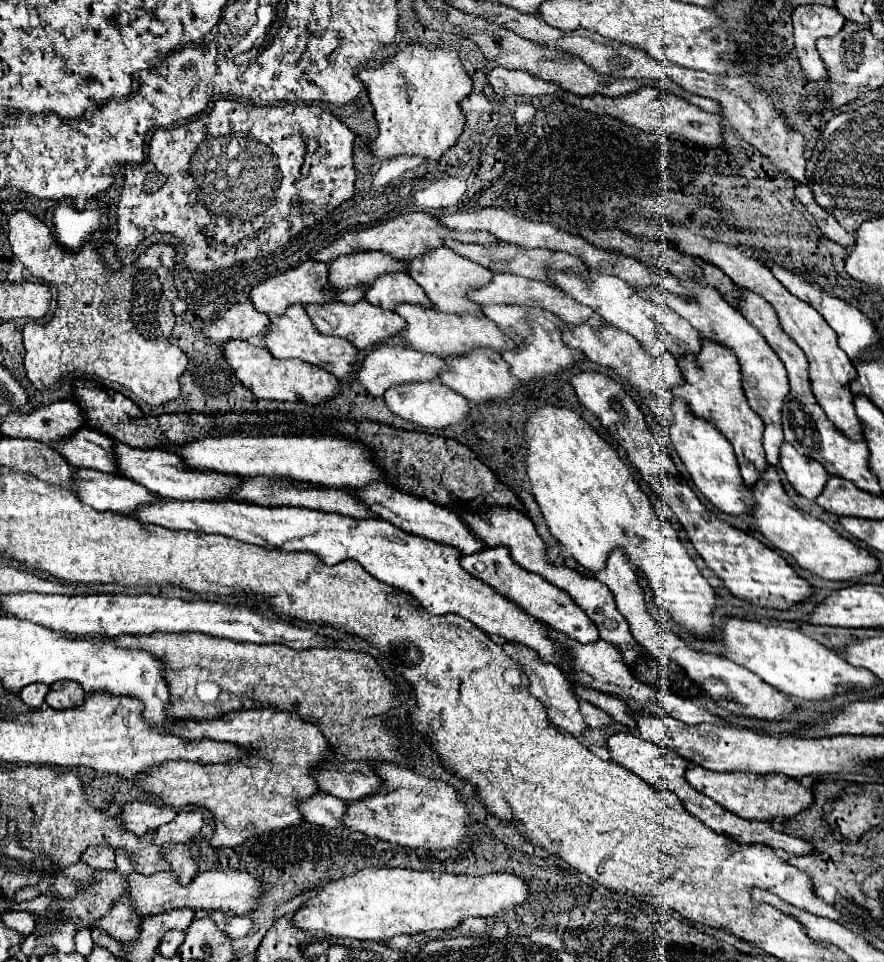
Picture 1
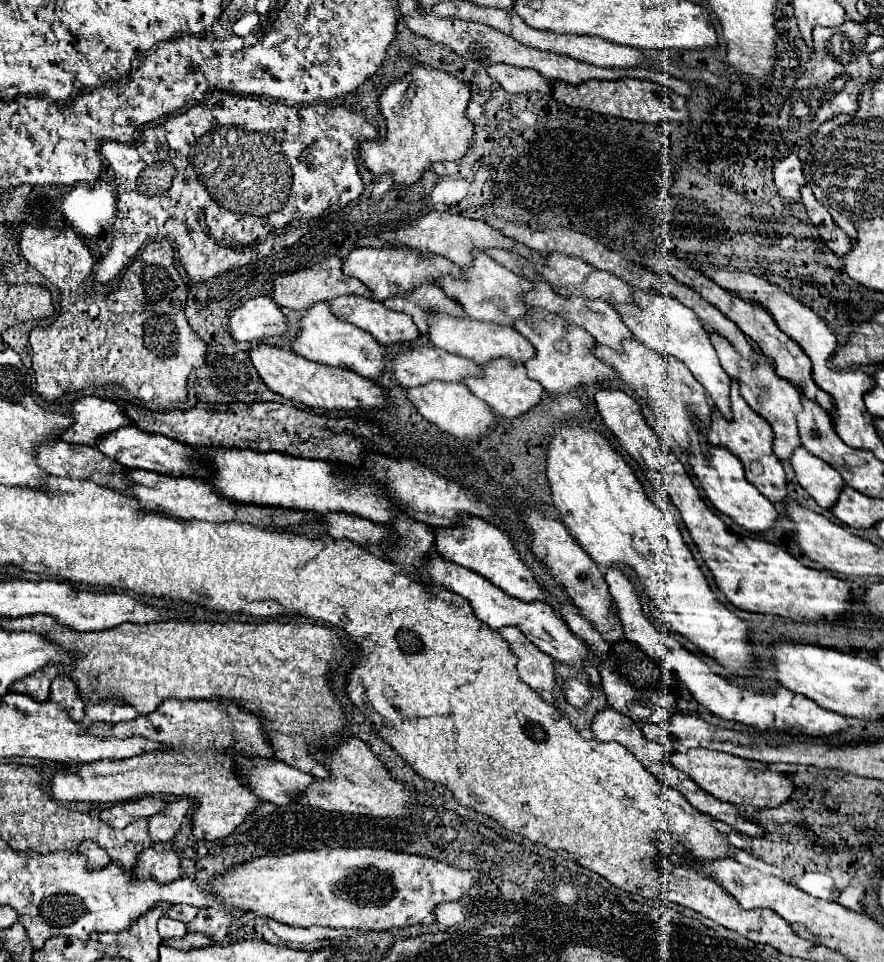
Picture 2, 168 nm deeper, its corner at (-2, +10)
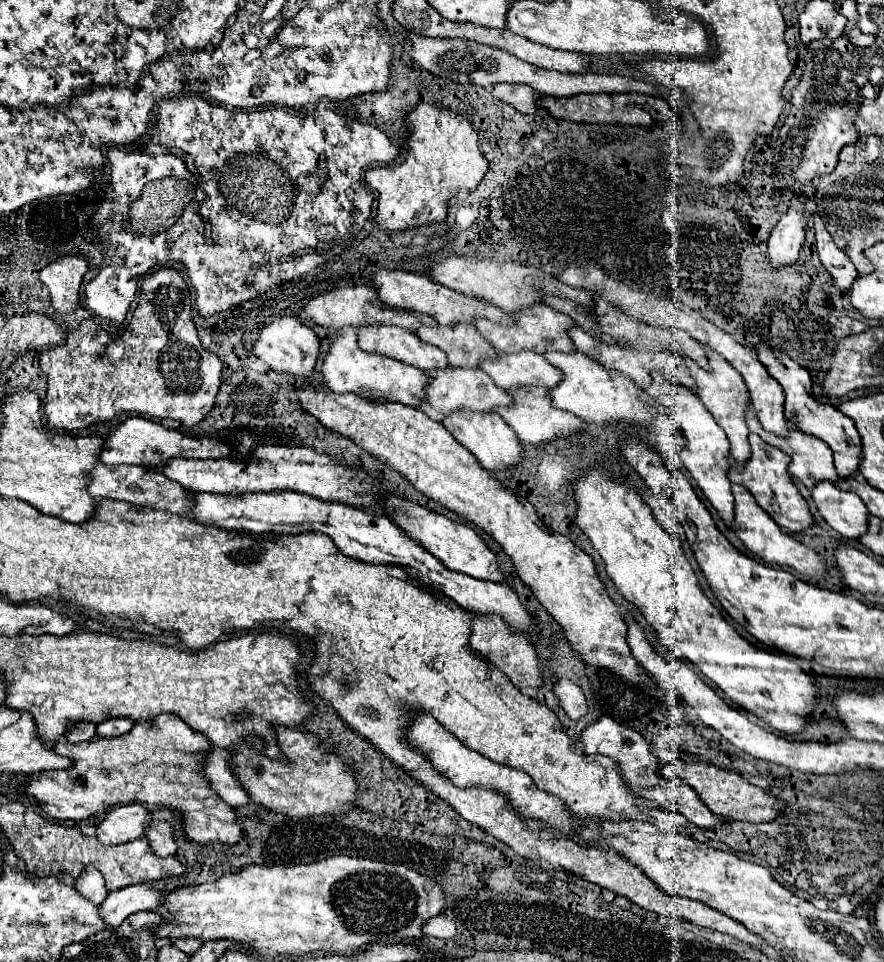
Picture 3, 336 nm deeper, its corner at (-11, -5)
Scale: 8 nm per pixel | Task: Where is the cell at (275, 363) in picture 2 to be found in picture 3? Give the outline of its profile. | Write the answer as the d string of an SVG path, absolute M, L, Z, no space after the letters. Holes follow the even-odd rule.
M296 388L296 394L300 406L316 416L326 428L350 438L360 448L374 454L382 464L400 472L424 496L490 534L512 560L520 580L562 626L568 644L582 662L592 668L612 670L624 682L644 690L648 696L666 698L670 706L680 704L682 698L676 692L666 694L660 690L654 678L634 660L626 642L626 622L618 606L606 594L592 558L566 536L544 526L534 506L480 468L478 460L458 444L440 422L430 420L422 410L398 402L376 404L356 394L336 396L330 390L314 388Z

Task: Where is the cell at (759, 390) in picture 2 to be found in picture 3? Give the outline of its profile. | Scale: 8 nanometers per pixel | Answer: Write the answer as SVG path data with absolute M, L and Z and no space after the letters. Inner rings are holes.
M752 408L746 410L746 424L748 424L750 432L762 436L764 442L768 442L768 444L780 448L782 452L786 452L786 454L792 458L788 470L790 470L790 474L792 474L794 478L798 478L806 488L814 488L818 482L824 482L824 480L826 480L826 482L832 482L832 484L838 480L838 474L836 474L836 470L834 470L834 464L832 464L832 450L830 450L822 440L816 440L814 436L808 436L808 434L800 432L800 430L794 428L794 426L790 428L790 436L788 436L788 438L774 436L774 434L766 432L766 430L760 426L760 422L758 422L758 418L756 418L756 412L754 412Z

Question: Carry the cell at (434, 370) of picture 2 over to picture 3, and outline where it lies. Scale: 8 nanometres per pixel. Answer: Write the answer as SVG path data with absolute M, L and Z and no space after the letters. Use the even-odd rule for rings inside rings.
M446 368L436 370L436 376L426 390L430 406L434 406L442 414L452 414L456 410L474 410L474 412L494 412L498 406L510 406L510 394L494 384L494 380L482 370L466 370L466 368Z

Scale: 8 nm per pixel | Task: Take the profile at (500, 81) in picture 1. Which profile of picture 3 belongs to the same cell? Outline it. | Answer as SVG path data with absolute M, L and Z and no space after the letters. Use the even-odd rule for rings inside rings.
M498 84L492 88L492 96L500 102L514 106L522 114L544 114L544 110L536 108L534 90L530 86L514 86L514 84Z

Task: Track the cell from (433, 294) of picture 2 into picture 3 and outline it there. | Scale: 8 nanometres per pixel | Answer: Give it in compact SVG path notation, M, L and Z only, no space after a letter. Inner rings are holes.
M458 324L450 328L418 328L416 336L426 344L434 344L444 350L448 354L450 366L456 368L480 368L482 360L498 356L472 324Z

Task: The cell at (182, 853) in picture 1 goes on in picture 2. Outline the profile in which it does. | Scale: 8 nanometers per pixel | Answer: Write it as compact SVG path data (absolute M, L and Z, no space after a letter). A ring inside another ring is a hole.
M169 845L163 851L155 851L153 847L149 847L141 853L141 857L137 857L135 875L137 877L153 877L161 883L175 881L181 877L181 857Z

